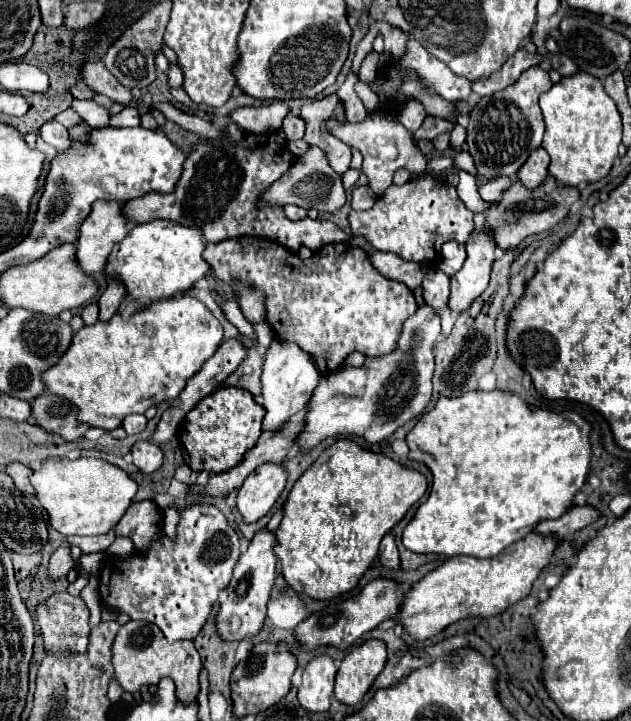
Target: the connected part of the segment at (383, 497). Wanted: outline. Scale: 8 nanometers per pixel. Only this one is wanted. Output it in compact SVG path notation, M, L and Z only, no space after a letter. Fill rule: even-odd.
M339 439L335 445L325 449L319 459L297 479L283 507L283 519L275 531L277 545L273 551L281 561L283 577L289 587L317 601L333 599L357 587L363 573L375 561L385 533L389 533L391 527L405 517L409 507L417 503L425 491L427 481L419 471L407 469L389 457L365 451L349 439Z

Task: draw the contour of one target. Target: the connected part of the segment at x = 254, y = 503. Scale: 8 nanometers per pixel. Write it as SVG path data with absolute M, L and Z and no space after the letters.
M261 465L259 469L255 469L255 473L251 473L237 491L237 511L243 515L243 523L255 523L263 515L267 515L269 509L275 505L277 497L281 495L281 491L285 489L285 481L287 471L281 465Z

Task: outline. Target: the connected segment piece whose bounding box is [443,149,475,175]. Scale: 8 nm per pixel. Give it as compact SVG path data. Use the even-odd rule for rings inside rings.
M447 149L443 155L445 155L445 157L453 157L453 159L455 159L455 167L459 167L459 169L463 169L463 171L469 171L471 175L475 175L475 165L473 165L473 161L471 161L471 155L469 155L467 151L461 151L461 153L457 153L457 151L453 151L453 149Z

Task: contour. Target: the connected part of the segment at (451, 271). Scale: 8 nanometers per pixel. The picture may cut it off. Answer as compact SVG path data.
M447 241L439 257L439 269L449 277L453 277L461 269L463 261L465 261L465 247L457 241Z

